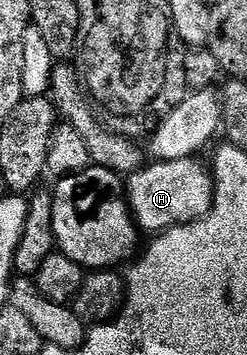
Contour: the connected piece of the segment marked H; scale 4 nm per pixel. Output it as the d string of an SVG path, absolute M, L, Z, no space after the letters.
M193 157L175 159L174 161L160 159L154 165L146 164L138 169L137 172L128 174L127 194L129 208L132 209L133 217L142 234L160 235L166 229L173 228L174 225L187 225L189 222L197 220L198 217L205 216L213 208L214 178L211 176L210 170L206 166L204 169L197 161L199 160Z

